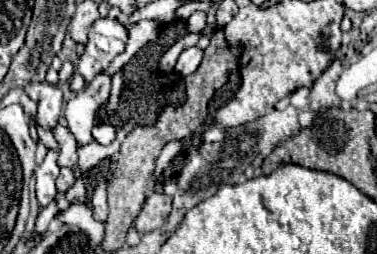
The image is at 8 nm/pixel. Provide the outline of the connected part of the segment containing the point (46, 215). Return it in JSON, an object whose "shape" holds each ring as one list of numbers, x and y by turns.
{"shape":[[55,200,50,202,42,212,40,212,40,216,38,216,38,222,36,222,36,232,38,234,44,234,46,232,46,228,48,228,48,222,58,214,60,210,58,209,58,206,56,205]]}

